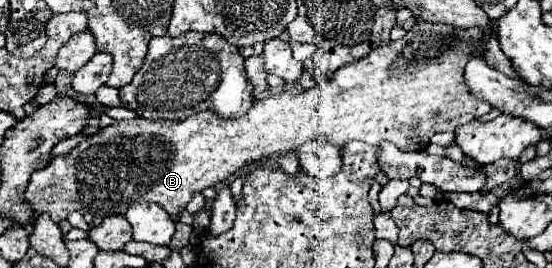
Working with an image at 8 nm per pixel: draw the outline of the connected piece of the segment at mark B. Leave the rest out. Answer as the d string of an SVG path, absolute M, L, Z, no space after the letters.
M417 22L401 40L389 42L381 48L375 48L369 56L339 68L331 82L325 86L313 86L311 90L301 90L297 94L273 94L265 100L253 104L253 108L233 120L217 118L213 112L205 110L189 116L187 120L121 120L107 128L101 128L97 134L89 136L67 156L55 156L51 162L33 172L25 190L25 202L29 202L35 214L49 212L59 224L73 210L93 212L99 218L125 214L135 200L159 204L171 220L179 218L179 212L187 208L189 200L201 190L227 182L229 176L243 166L253 162L267 162L273 154L295 152L301 144L309 140L325 140L343 148L349 140L363 140L371 146L381 142L393 142L397 148L407 152L419 152L429 146L429 138L437 132L449 132L457 126L485 116L493 110L489 102L483 102L471 94L465 84L463 70L469 58L475 54L483 56L479 50L481 38L485 40L481 28L453 28L433 22Z

